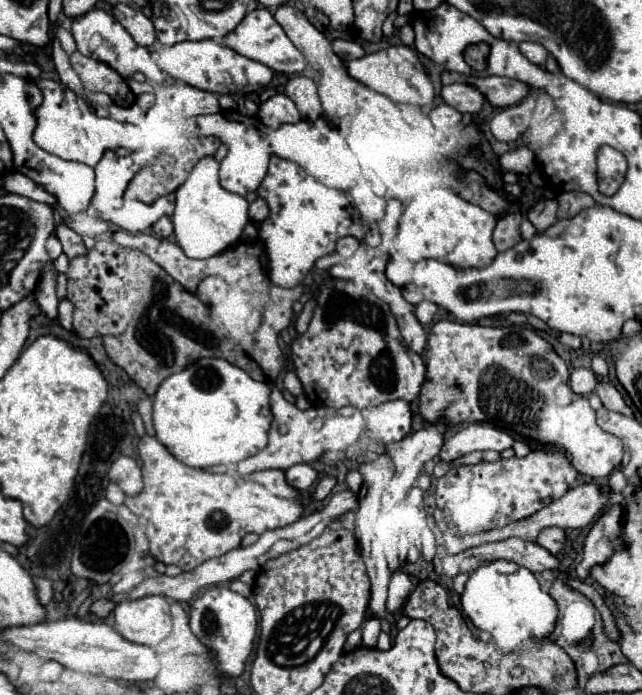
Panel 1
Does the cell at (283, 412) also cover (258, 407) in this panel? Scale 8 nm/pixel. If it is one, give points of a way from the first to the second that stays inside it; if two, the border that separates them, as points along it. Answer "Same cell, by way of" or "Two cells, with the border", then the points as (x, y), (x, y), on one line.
Two cells, with the border (232, 466), (239, 464), (242, 460), (246, 460), (246, 458), (255, 456), (267, 446), (273, 418), (270, 408), (271, 384)

